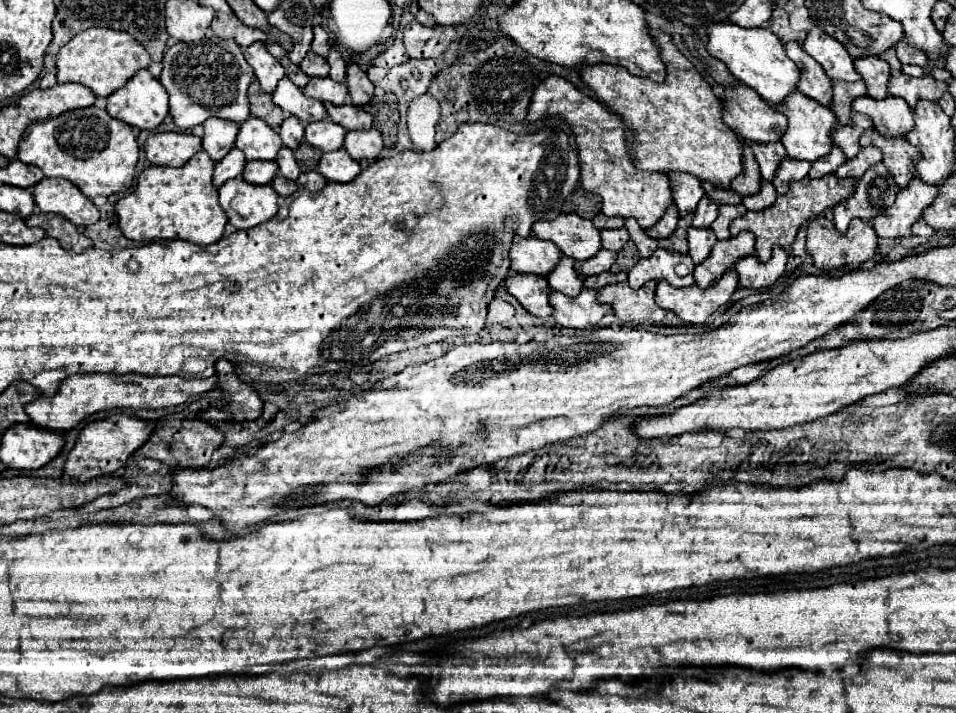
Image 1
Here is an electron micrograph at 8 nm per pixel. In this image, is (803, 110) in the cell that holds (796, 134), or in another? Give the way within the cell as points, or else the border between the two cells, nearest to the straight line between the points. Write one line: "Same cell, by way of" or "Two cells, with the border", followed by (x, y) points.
Same cell, by way of (807, 123)

